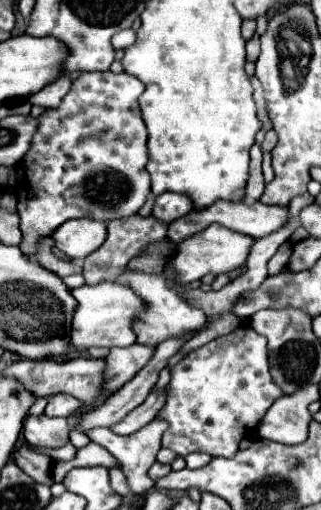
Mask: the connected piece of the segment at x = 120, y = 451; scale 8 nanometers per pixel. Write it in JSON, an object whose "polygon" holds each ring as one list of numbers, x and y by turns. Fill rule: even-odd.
{"polygon":[[154,418,150,424,146,424,142,430,138,430,138,432,134,432,134,434,130,434,130,436,118,436,118,434,114,434,112,430,106,430,106,428,102,428,102,430,92,430,90,434,88,434,88,438,92,440,92,442,96,442,96,444,100,444,102,448,106,448,114,458,118,458,118,462,122,464,122,468,124,468,124,474,126,474,126,478,128,478,128,486,130,486,130,490,134,492,134,494,146,494,146,490,148,488,152,488,152,480,148,478,148,468,154,464,154,460,156,460,156,454,158,454,158,450,160,450,160,440,162,440,162,434,164,434,164,430,168,428,168,422,164,422,164,420,160,420,160,418]]}

